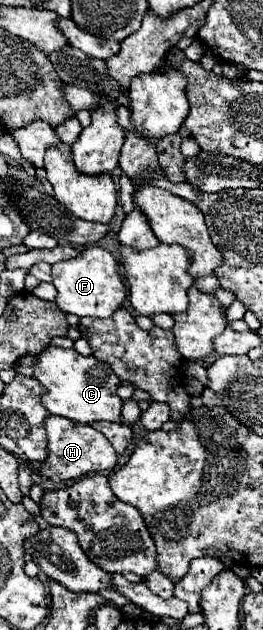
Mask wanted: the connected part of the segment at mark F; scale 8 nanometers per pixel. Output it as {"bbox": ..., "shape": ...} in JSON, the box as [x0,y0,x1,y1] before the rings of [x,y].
{"bbox":[53,246,127,318],"shape":[[[91,246],[73,260],[53,264],[53,286],[59,292],[55,300],[55,306],[59,306],[59,310],[91,318],[109,318],[123,304],[127,294],[119,260],[101,246]]]}

